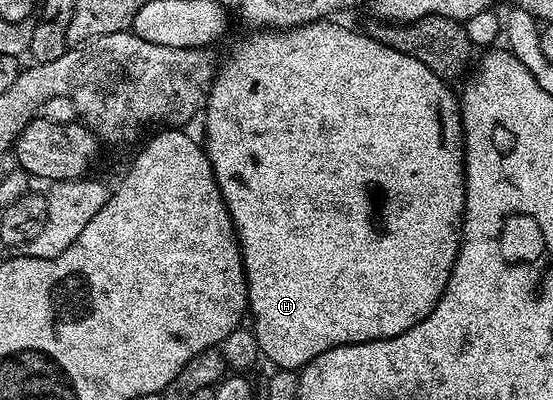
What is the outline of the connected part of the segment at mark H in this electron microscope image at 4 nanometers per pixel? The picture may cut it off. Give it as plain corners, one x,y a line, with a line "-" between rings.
322,19
311,21
306,25
295,25
288,29
271,29
268,31
250,32
250,37
245,37
229,53
229,58
220,66
216,66
211,78
211,84
207,89
207,96
203,106
203,118
205,117
205,141
203,148
209,157
209,162
213,168
213,174
217,180
219,191
225,200
225,206
229,212
229,217
233,221
233,226
237,232
237,241
241,244
241,258
245,268
245,282
249,292
248,316
253,317
251,328
257,337
257,345
261,348
261,357
269,360
273,367
292,367
300,371
311,359
323,355
323,351
331,351
340,345
358,345
364,341
378,341
387,339
395,335
401,335
415,323
427,319
439,303
443,291
447,287
447,279
453,270
453,264
457,258
457,248
461,242
461,219
465,216
465,136
461,130
461,111
458,98
452,93
450,86
441,80
435,71
431,71
419,59
407,55
403,51
393,49
377,40
376,36
365,33
352,33
345,25
336,25
336,20

